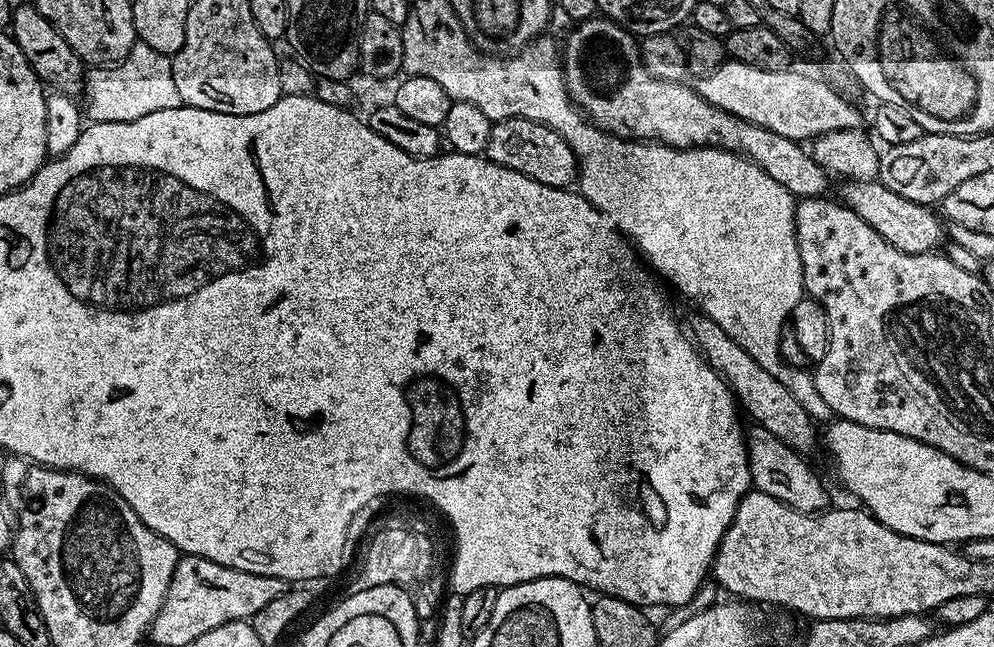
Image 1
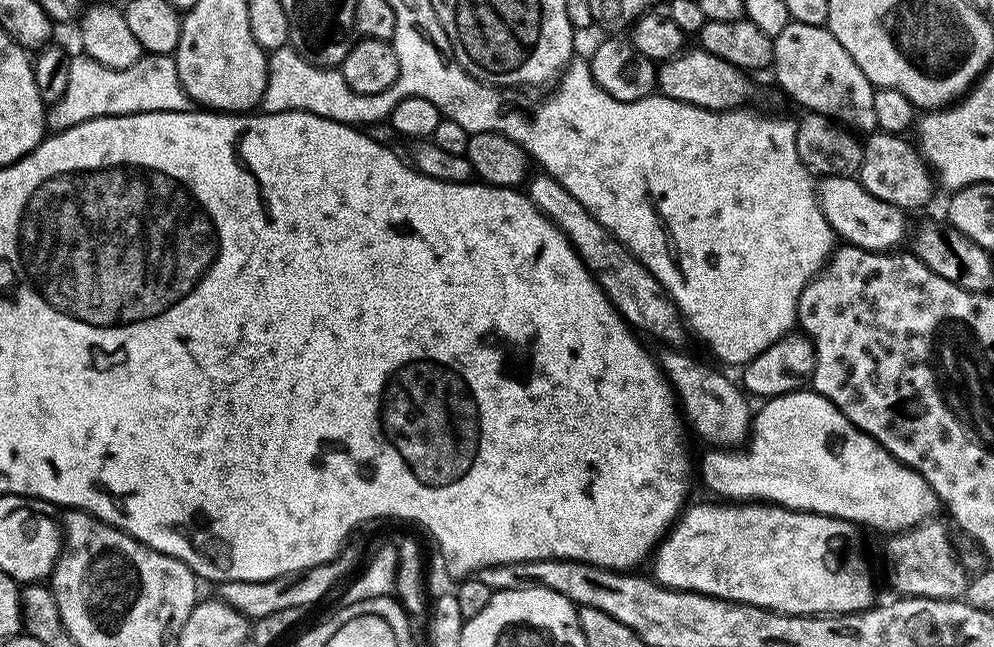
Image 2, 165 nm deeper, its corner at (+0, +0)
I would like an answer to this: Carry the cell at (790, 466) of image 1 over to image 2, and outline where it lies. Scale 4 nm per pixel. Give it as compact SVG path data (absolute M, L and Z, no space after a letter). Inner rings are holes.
M664 350L664 353L659 353L658 363L676 393L676 403L687 427L691 431L693 428L708 446L731 449L743 445L748 439L754 415L753 405L748 405L750 400L743 387L737 381L735 384L730 377L723 376L719 367L711 368L686 353L684 350Z

